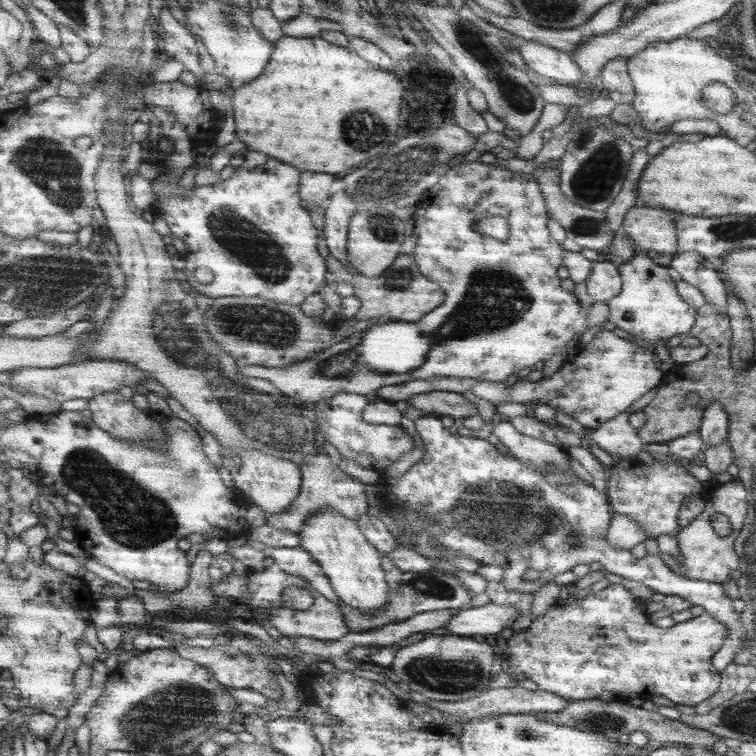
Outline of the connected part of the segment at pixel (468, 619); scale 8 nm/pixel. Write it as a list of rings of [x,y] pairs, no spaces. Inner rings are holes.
[[[487,604],[479,608],[465,608],[455,614],[455,618],[445,626],[451,636],[497,636],[507,626],[511,628],[517,618],[517,608]]]

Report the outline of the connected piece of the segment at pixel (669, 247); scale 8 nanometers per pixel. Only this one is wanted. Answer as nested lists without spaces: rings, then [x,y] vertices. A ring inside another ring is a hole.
[[[633,206],[625,212],[621,228],[635,244],[639,254],[659,256],[659,254],[677,254],[677,214],[661,208],[643,208]]]

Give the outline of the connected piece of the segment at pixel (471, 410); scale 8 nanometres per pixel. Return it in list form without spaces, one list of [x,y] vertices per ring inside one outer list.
[[[423,392],[407,400],[407,404],[419,412],[427,412],[437,418],[449,416],[453,420],[467,420],[479,414],[475,404],[455,392]]]

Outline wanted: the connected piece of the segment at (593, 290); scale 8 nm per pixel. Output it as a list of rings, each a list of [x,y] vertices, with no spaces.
[[[597,260],[593,266],[593,274],[587,280],[587,292],[595,302],[609,304],[621,290],[621,274],[619,268],[611,260]]]

